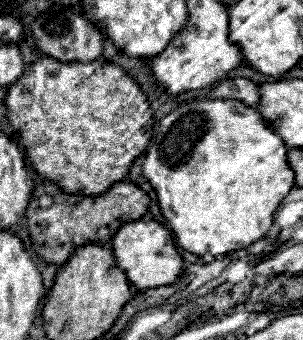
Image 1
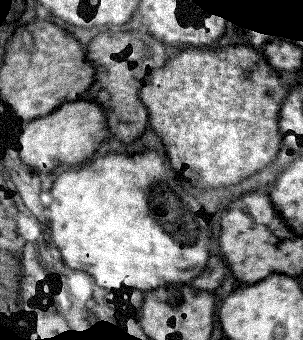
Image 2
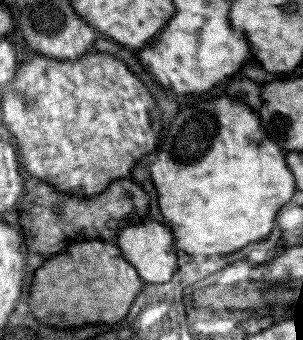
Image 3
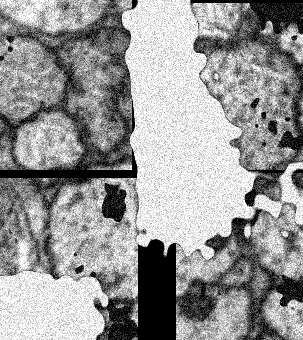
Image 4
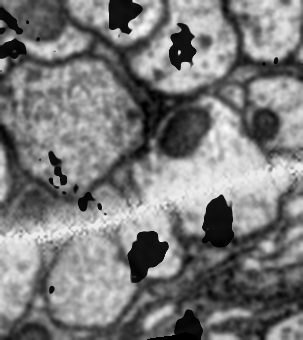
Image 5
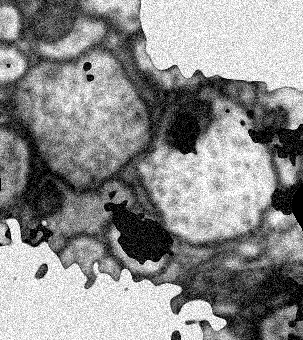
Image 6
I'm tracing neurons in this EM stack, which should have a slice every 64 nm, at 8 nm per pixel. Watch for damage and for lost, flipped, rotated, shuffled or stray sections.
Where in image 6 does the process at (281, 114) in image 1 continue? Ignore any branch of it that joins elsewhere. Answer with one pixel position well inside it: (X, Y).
(291, 109)

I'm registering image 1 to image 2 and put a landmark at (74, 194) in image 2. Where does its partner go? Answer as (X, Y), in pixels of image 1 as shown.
(197, 233)

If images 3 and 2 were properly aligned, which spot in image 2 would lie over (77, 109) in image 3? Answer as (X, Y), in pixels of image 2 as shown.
(227, 106)

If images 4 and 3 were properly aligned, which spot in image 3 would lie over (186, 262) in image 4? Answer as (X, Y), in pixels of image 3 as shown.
(236, 144)

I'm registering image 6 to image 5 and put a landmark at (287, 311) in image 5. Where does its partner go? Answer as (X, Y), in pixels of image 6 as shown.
(276, 307)

